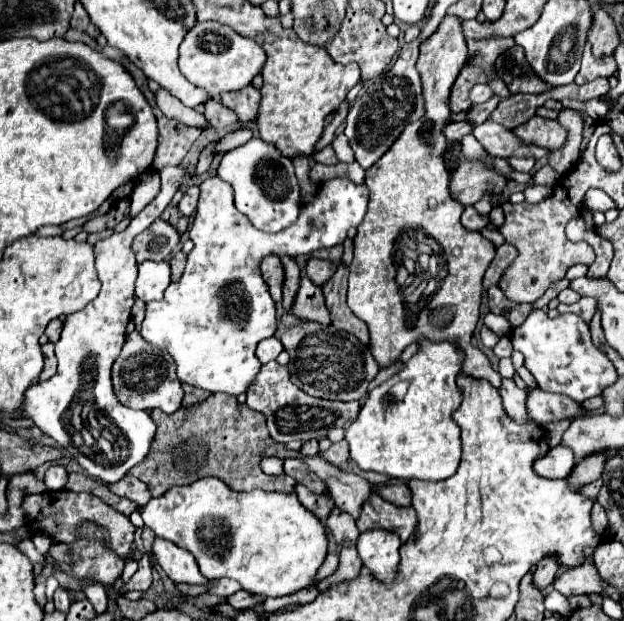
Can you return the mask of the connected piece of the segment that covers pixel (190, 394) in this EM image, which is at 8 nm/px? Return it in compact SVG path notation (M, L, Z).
M182 383L182 387L185 393L182 401L182 407L187 407L193 403L202 402L211 394L209 391L195 389L195 387L191 387L191 385L187 385L186 383Z

